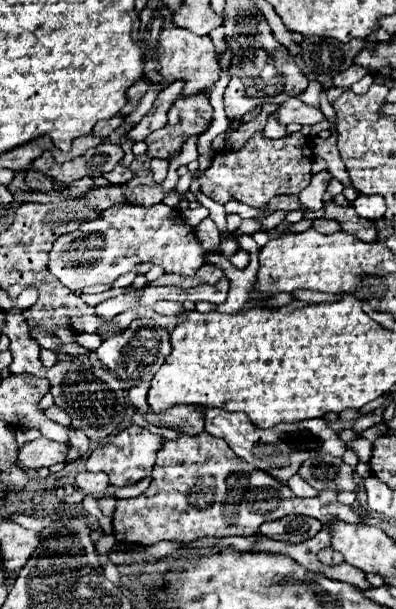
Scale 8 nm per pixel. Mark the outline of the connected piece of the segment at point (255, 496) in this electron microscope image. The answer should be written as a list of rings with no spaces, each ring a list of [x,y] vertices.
[[[208,432],[188,436],[180,434],[178,440],[166,440],[164,446],[158,452],[158,460],[152,472],[152,482],[148,490],[136,498],[118,500],[116,512],[114,512],[114,536],[120,544],[142,544],[152,546],[160,540],[172,540],[172,542],[192,542],[202,536],[252,536],[258,532],[262,522],[278,520],[284,516],[304,515],[320,520],[324,525],[332,522],[332,518],[348,520],[348,522],[362,522],[362,516],[354,512],[352,506],[344,506],[338,502],[325,504],[318,497],[298,498],[292,494],[292,490],[272,478],[270,474],[264,474],[262,470],[248,470],[244,472],[244,462],[240,458],[228,458],[228,444]]]

